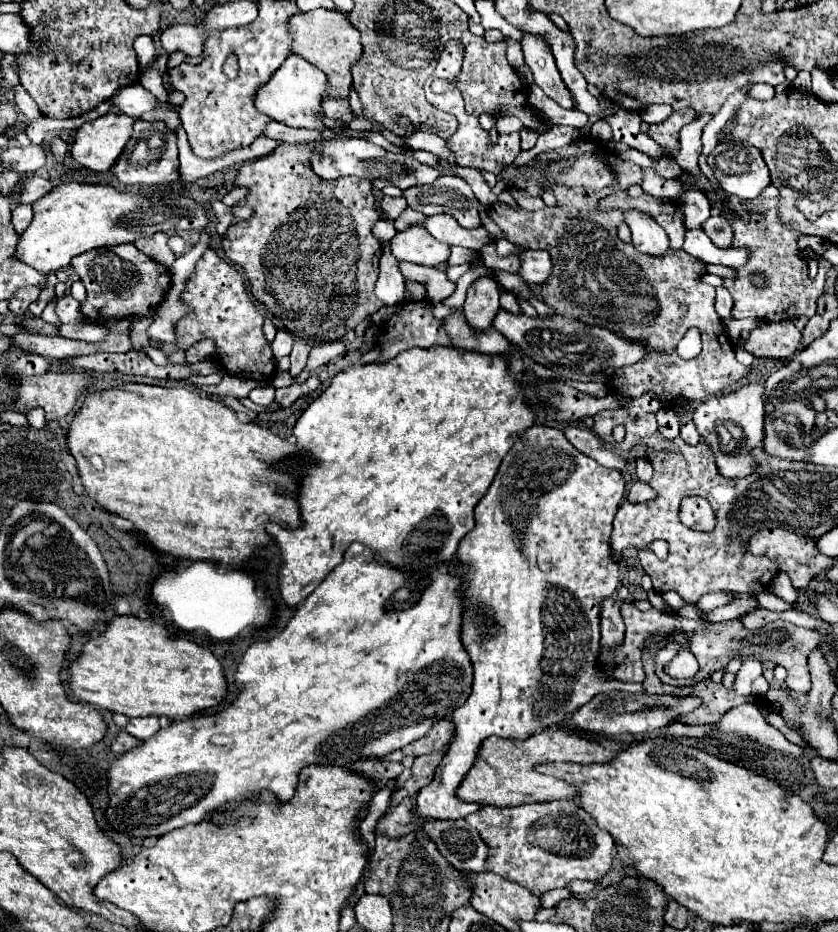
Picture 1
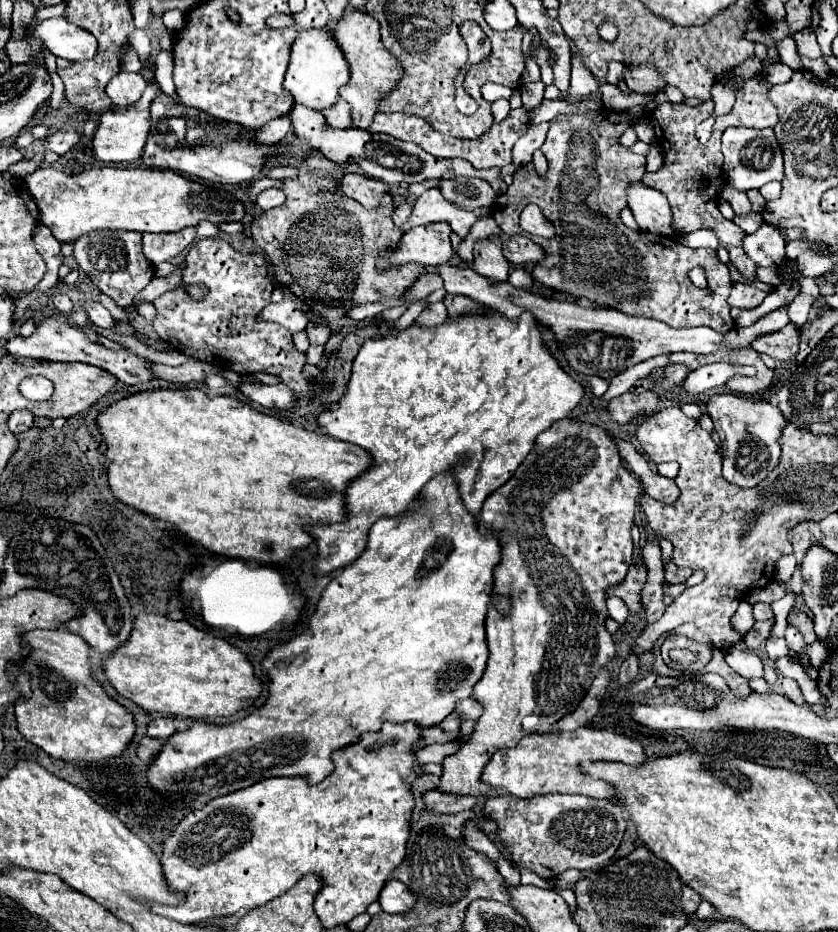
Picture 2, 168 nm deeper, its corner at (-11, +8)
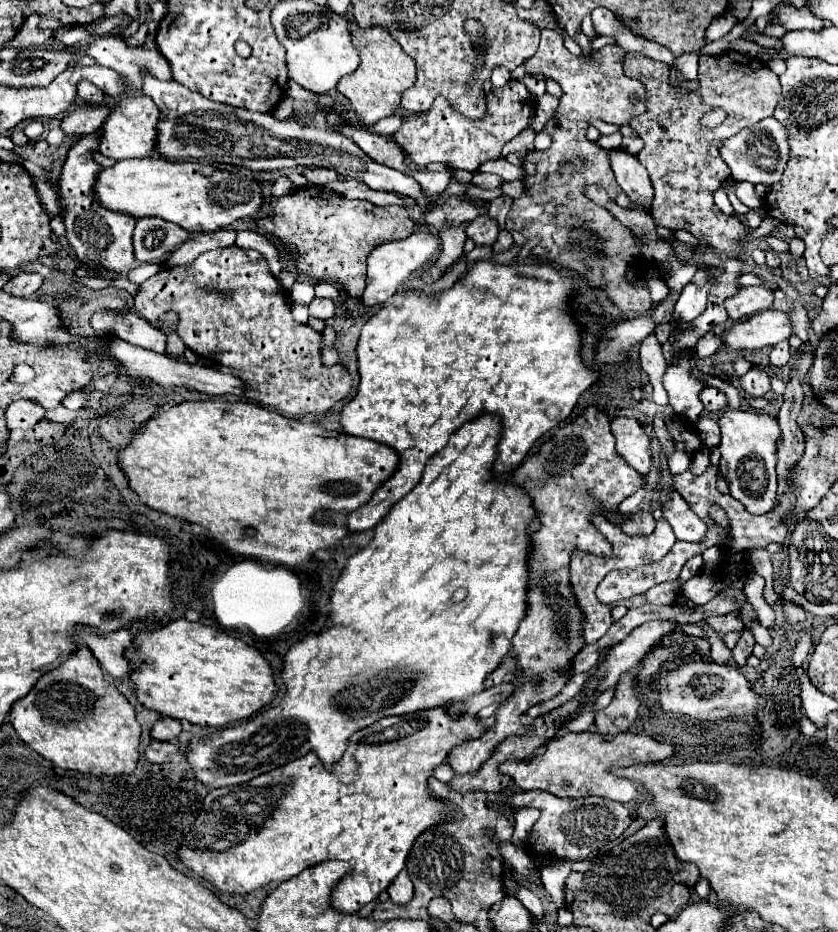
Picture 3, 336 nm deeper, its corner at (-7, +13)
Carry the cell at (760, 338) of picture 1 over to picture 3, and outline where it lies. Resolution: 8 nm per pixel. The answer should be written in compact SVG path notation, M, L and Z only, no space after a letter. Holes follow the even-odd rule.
M781 341L779 345L771 345L771 353L769 353L771 365L783 367L789 359L791 359L791 347L789 347L789 341Z

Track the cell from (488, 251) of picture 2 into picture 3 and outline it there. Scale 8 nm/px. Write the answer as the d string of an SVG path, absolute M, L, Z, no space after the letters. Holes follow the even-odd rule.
M479 215L477 219L473 219L465 231L467 231L467 237L471 237L473 243L479 247L493 247L499 235L497 223L487 215Z

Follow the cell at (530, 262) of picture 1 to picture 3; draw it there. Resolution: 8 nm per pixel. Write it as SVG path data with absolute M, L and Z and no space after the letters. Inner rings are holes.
M501 229L499 237L497 237L495 245L493 245L493 251L507 251L511 245L513 245L513 237L511 237L511 233L509 233L507 229Z

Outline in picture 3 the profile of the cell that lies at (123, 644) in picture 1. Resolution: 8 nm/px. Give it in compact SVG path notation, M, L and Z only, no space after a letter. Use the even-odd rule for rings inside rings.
M175 619L159 629L143 631L133 639L133 647L127 647L125 657L131 665L131 683L141 705L173 719L185 719L197 725L225 727L233 721L245 719L265 707L277 693L273 671L255 647L245 645L221 629L191 623L187 619Z

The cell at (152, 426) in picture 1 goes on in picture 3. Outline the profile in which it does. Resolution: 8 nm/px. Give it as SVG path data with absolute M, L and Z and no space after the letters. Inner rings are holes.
M185 401L185 403L173 405L165 411L155 413L133 435L131 443L119 451L117 463L119 463L121 471L125 473L125 477L129 479L129 487L139 495L139 499L147 507L205 527L213 539L217 539L219 543L223 543L229 551L233 551L237 555L251 557L255 561L281 563L285 567L295 567L295 565L303 565L317 549L325 549L347 535L347 529L345 529L345 515L349 513L347 507L349 505L361 505L371 497L369 491L375 491L395 471L397 453L391 447L385 447L381 443L353 437L353 435L345 435L339 431L327 431L327 429L319 427L317 423L301 423L299 419L283 417L277 411L259 407L259 405L249 403L249 401Z

